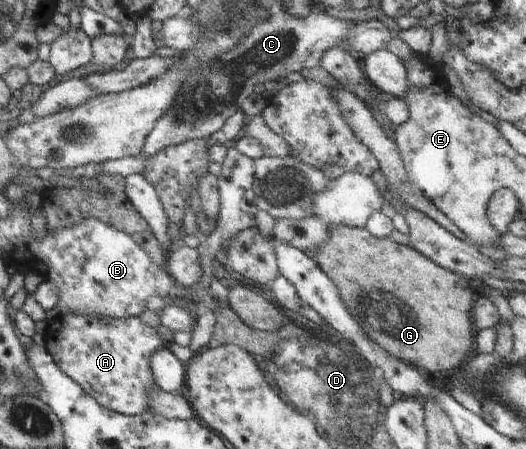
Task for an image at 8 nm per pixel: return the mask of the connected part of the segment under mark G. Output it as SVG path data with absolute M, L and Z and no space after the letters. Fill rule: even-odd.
M330 225L328 229L330 239L316 249L315 260L332 278L352 317L360 321L366 337L425 376L446 375L457 369L470 355L474 339L470 309L476 295L470 281L432 263L410 245L398 244L390 237L372 237L364 227Z

